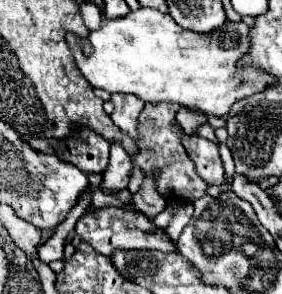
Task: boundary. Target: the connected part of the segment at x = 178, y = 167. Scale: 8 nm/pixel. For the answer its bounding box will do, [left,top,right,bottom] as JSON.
[128,103,206,201]

